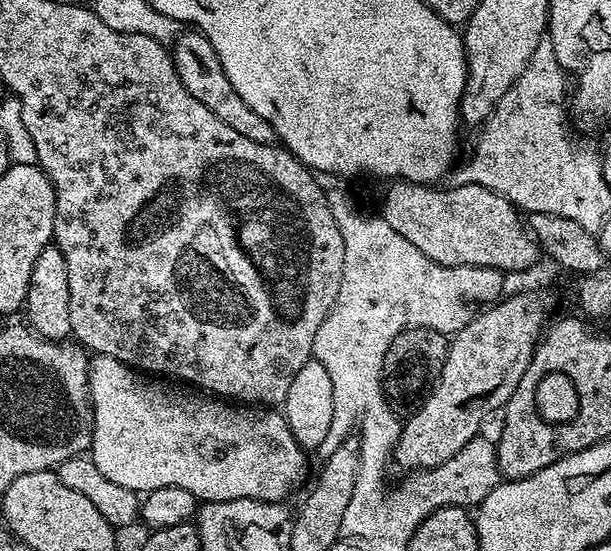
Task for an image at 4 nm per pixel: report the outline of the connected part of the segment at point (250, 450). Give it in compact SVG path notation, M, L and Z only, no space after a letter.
M95 355L87 372L95 414L89 458L109 481L117 481L125 489L146 493L165 485L177 485L177 489L189 489L203 503L234 499L282 503L307 475L308 452L299 446L278 410L263 405L232 405L207 393L180 389L108 355Z

